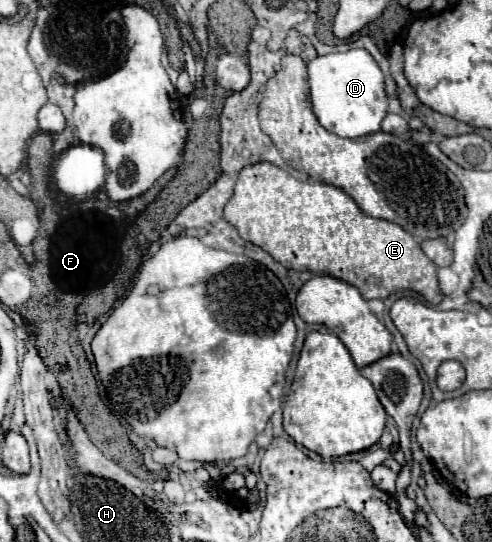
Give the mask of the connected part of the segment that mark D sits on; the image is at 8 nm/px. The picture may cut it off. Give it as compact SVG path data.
M356 48L316 56L312 62L308 62L308 78L314 116L326 130L342 138L358 138L380 130L380 122L388 108L384 76L376 60L366 50Z

